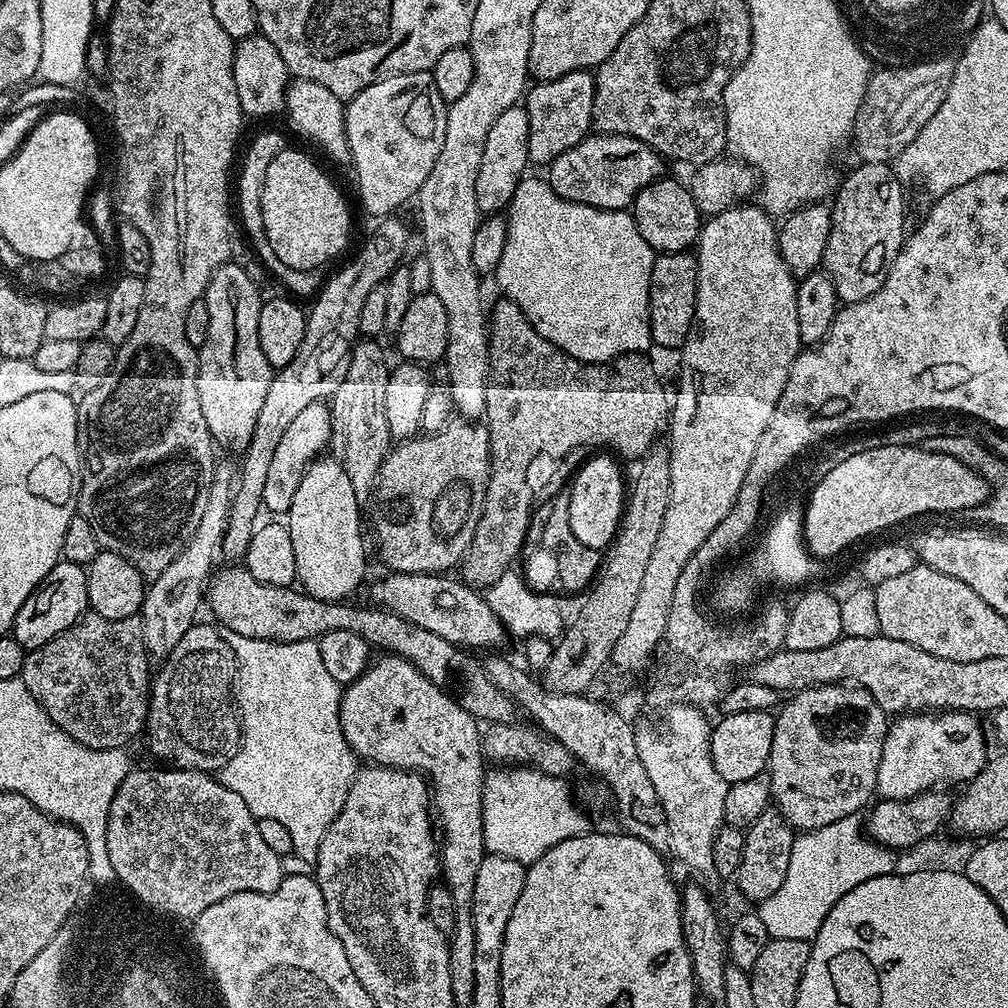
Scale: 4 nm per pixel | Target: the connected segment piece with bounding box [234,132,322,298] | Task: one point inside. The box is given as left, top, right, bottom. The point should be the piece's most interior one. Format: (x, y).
(265, 146)

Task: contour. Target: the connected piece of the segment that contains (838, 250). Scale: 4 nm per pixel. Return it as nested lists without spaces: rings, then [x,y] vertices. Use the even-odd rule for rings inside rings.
[[[860,162],[857,165],[857,168],[841,184],[839,181],[835,189],[836,201],[831,201],[830,204],[832,229],[830,238],[826,238],[822,265],[823,271],[828,273],[830,282],[834,282],[836,298],[841,305],[862,302],[870,298],[870,294],[879,290],[882,282],[886,282],[886,274],[890,274],[890,266],[894,266],[894,258],[898,258],[906,239],[906,231],[904,232],[904,192],[906,188],[897,178],[895,167],[891,163]]]

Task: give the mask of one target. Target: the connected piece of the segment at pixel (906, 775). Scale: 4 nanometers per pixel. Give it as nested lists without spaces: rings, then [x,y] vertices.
[[[940,710],[935,714],[900,714],[895,717],[889,723],[888,733],[884,739],[884,745],[882,746],[882,762],[878,762],[878,778],[876,779],[876,792],[885,800],[905,800],[911,796],[917,796],[923,792],[928,792],[932,789],[939,789],[941,786],[948,786],[951,780],[961,780],[961,782],[967,782],[981,770],[984,769],[984,765],[988,763],[990,759],[990,751],[988,752],[988,744],[984,741],[984,728],[979,724],[977,717],[970,712],[963,712],[961,710]]]

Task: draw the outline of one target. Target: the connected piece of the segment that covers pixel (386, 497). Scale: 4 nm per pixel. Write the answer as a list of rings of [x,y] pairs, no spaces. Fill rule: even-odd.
[[[463,418],[435,434],[397,443],[382,462],[370,504],[372,532],[385,569],[433,574],[455,569],[478,530],[491,469],[487,427]]]

